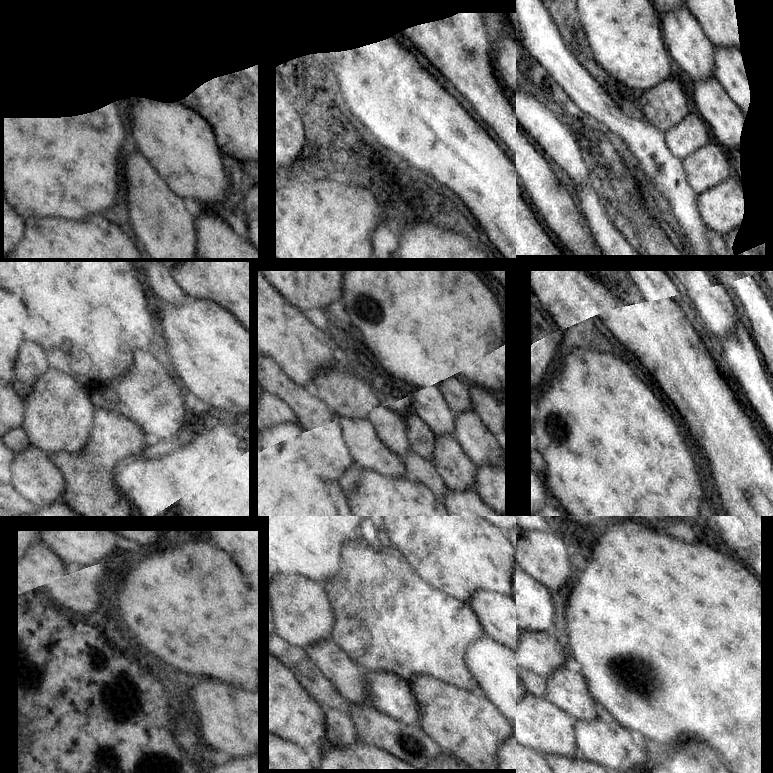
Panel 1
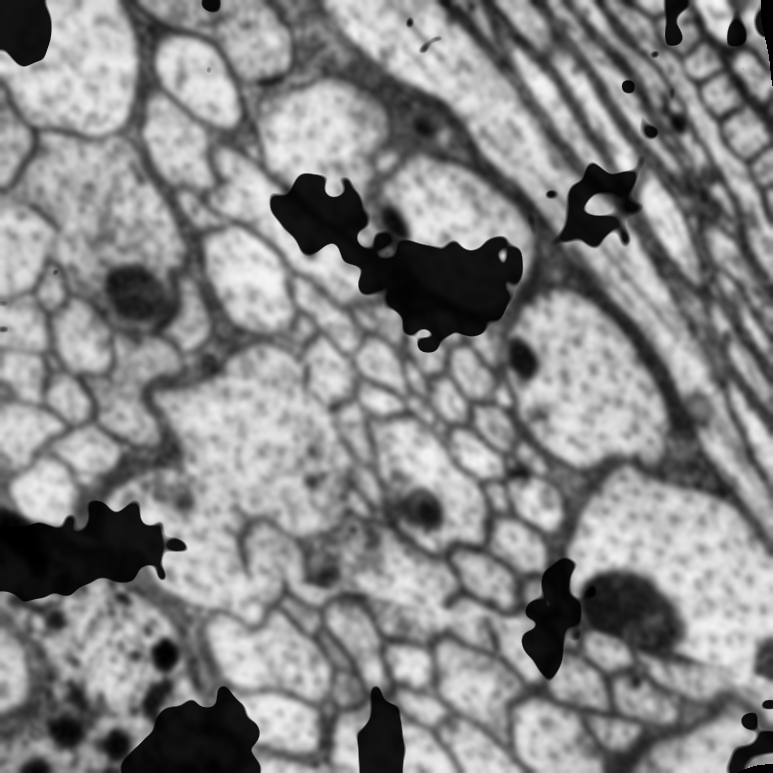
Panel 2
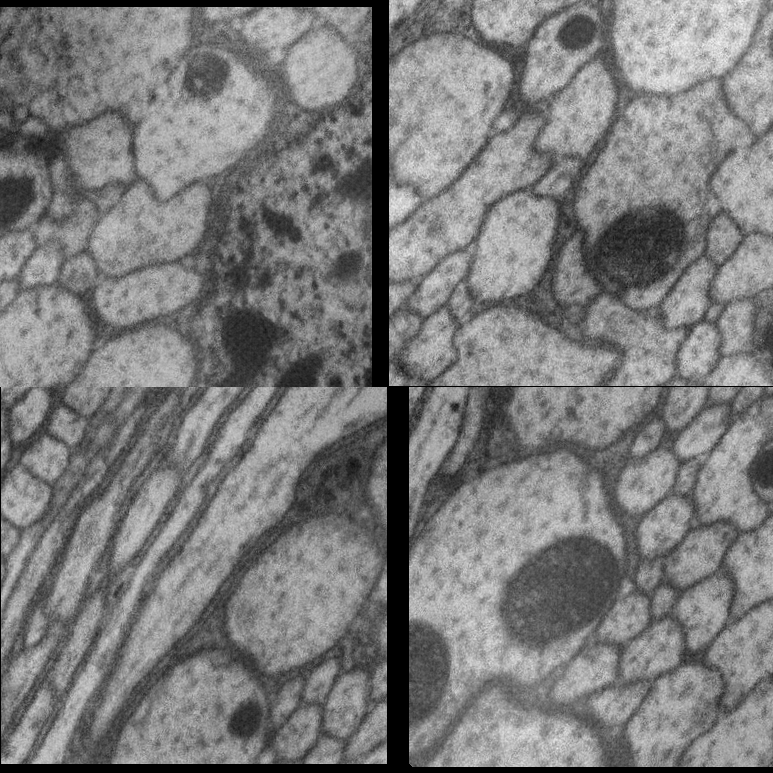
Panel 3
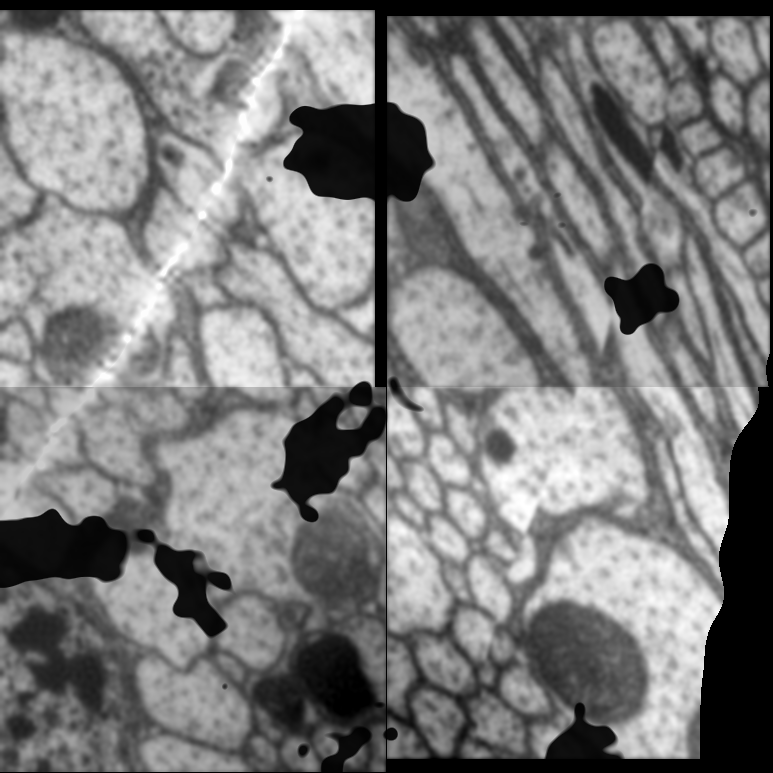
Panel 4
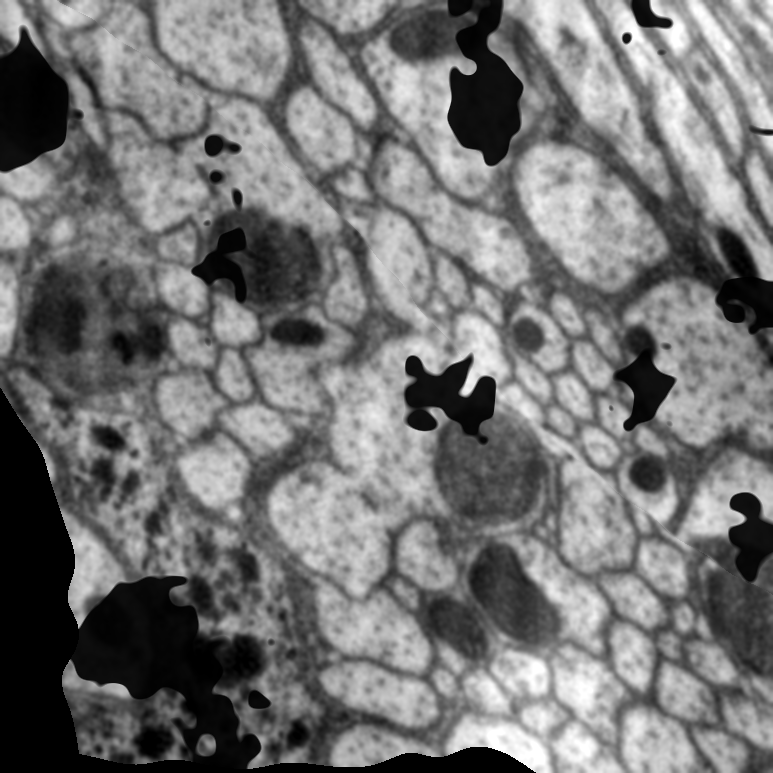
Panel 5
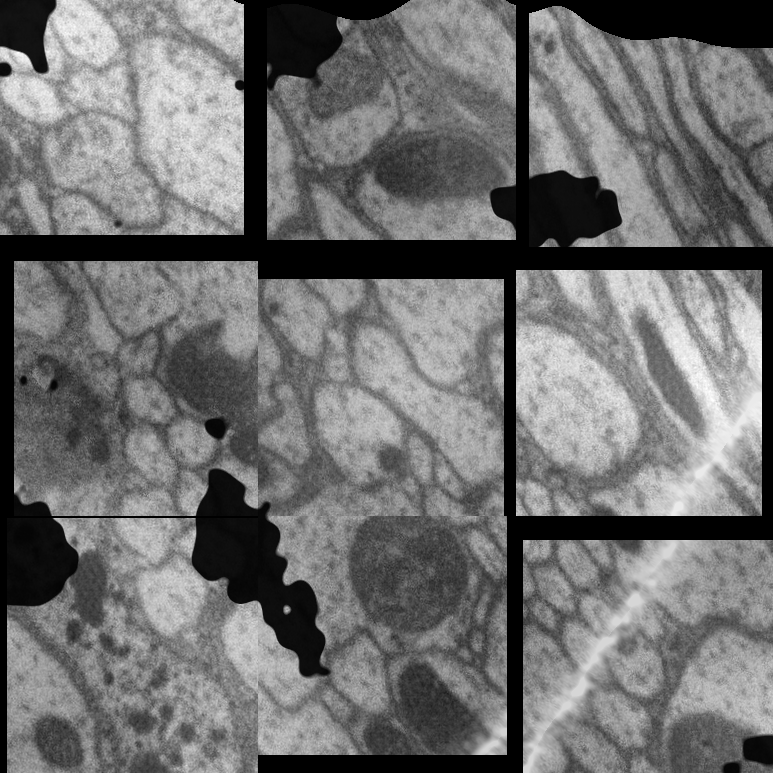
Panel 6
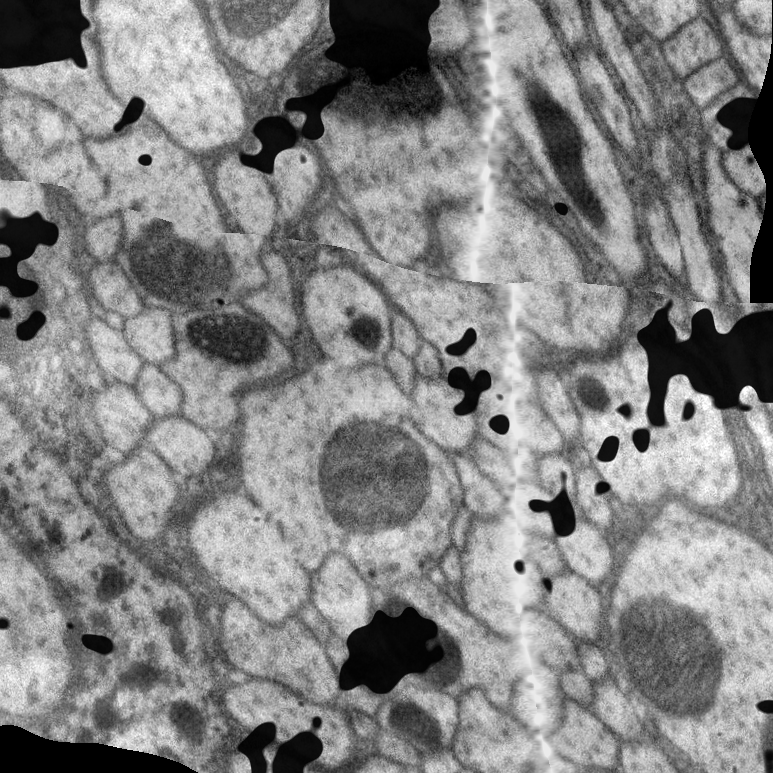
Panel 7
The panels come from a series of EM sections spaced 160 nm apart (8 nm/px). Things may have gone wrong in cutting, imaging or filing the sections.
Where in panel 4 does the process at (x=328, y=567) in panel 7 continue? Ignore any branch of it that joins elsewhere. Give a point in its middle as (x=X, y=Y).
(x=248, y=628)

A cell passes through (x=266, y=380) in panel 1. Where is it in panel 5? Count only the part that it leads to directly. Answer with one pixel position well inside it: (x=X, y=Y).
(x=451, y=281)

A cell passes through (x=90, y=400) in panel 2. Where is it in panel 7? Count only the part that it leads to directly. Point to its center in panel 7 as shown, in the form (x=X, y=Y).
(x=164, y=398)

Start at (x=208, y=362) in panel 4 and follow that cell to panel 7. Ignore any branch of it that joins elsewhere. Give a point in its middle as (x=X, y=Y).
(x=347, y=315)

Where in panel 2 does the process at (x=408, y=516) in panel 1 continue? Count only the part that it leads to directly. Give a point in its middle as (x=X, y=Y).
(x=410, y=459)

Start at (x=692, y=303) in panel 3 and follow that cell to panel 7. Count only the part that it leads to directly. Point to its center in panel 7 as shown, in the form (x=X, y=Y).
(x=153, y=335)

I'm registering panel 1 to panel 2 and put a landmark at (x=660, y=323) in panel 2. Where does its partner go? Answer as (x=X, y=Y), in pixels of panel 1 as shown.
(x=706, y=405)

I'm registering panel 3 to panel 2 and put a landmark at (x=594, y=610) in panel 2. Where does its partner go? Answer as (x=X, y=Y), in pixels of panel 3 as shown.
(x=610, y=573)

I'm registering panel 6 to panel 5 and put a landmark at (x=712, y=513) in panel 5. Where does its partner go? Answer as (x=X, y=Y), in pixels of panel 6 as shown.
(x=691, y=678)

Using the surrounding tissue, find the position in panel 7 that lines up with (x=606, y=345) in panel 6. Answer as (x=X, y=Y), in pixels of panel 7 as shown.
(x=541, y=198)

